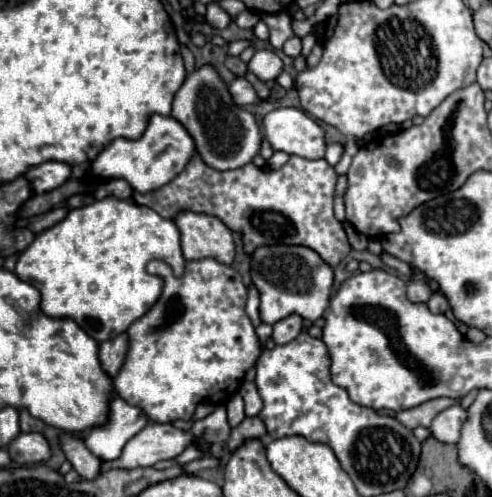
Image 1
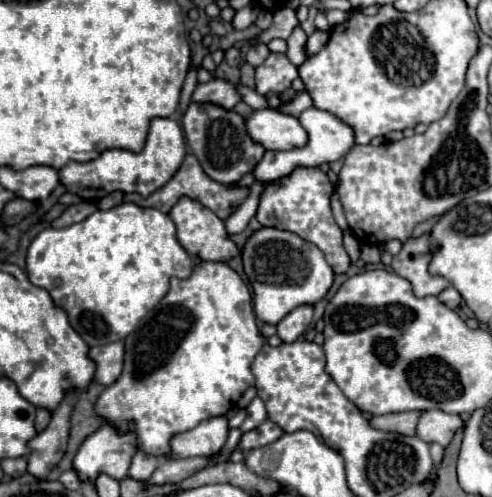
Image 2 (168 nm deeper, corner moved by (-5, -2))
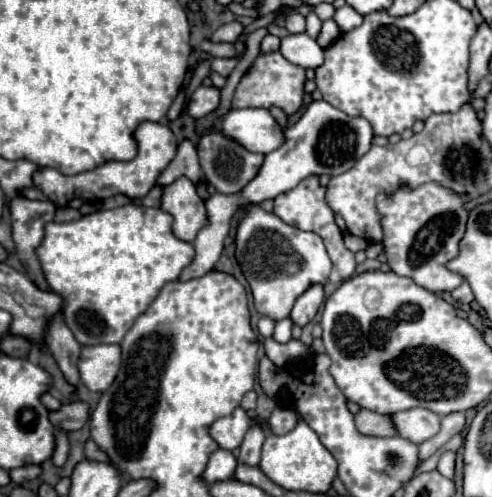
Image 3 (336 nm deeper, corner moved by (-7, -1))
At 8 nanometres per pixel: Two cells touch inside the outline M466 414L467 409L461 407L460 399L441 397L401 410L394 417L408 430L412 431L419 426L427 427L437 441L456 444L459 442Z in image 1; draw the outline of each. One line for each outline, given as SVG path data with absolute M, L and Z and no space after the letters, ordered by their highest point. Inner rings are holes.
M447 397L434 398L434 400L428 400L428 402L420 404L420 406L401 410L397 412L394 417L398 422L401 422L405 428L411 431L419 426L429 428L433 418L435 418L441 410L445 410L445 408L449 408L449 406L457 403L460 403L460 399Z
M457 403L445 410L441 410L429 426L429 431L433 438L446 444L456 444L459 442L461 428L466 420L467 409L463 409Z

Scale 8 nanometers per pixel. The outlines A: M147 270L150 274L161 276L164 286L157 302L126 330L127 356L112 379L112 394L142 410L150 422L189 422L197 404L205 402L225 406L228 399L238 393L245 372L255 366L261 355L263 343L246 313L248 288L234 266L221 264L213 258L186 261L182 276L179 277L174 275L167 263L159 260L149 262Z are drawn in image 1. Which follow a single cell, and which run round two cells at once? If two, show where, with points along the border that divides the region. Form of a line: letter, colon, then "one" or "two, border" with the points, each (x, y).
A: one

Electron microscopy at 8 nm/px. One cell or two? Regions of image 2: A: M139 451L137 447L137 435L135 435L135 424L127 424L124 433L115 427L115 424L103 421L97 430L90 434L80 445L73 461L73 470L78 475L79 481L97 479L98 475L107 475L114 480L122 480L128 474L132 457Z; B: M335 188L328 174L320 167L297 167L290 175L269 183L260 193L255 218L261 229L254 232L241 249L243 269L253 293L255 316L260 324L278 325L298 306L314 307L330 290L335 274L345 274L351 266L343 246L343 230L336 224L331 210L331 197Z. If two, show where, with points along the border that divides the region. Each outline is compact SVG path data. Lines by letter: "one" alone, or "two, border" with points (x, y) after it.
A: one
B: two, border (261, 227), (274, 227), (292, 231), (313, 243), (323, 253), (327, 263), (335, 273)

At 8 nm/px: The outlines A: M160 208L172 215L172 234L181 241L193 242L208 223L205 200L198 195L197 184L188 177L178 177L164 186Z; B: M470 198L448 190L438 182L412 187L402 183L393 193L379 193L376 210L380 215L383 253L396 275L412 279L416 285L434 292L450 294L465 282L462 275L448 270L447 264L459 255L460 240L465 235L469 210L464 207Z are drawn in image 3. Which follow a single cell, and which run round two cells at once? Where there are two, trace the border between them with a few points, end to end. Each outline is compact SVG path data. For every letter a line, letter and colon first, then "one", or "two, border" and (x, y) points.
A: one
B: one

